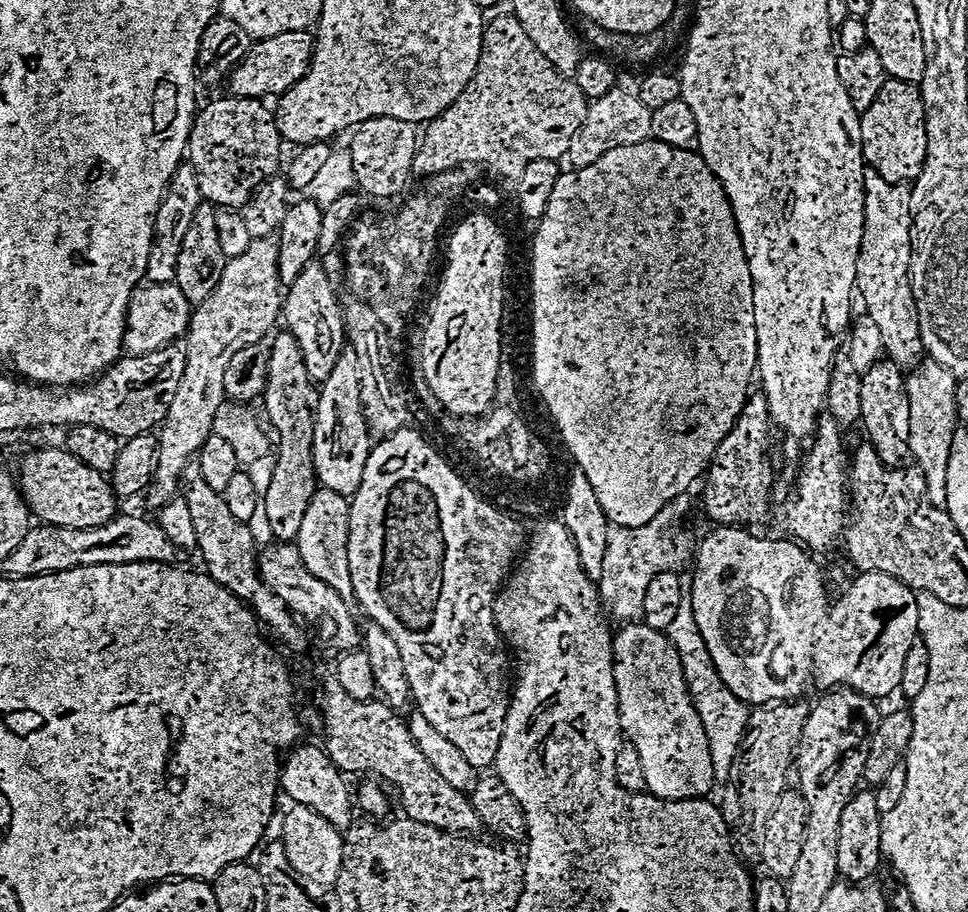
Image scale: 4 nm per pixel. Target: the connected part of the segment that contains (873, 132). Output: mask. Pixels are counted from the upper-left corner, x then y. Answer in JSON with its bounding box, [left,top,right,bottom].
[858,79,924,184]

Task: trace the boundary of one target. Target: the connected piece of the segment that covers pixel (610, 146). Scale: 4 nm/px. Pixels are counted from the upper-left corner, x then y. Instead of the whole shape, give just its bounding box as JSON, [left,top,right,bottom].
[563,86,652,169]

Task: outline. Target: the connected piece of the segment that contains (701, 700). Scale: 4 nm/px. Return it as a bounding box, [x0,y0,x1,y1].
[666,607,749,782]

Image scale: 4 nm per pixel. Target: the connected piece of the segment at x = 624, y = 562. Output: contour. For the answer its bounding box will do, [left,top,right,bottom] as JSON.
[598,499,688,622]

